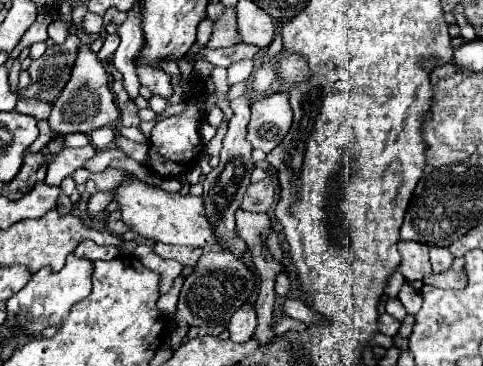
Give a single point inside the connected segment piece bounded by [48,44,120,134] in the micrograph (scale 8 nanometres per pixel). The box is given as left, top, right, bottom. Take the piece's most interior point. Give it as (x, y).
(86, 103)

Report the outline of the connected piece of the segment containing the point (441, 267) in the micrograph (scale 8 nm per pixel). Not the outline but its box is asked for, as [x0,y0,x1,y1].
[429,246,454,272]

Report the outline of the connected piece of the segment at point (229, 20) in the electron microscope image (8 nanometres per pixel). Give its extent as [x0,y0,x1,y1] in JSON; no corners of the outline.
[208,8,240,48]

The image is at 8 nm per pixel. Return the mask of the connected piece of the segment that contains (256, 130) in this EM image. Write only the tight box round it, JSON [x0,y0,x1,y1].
[248,94,292,152]

